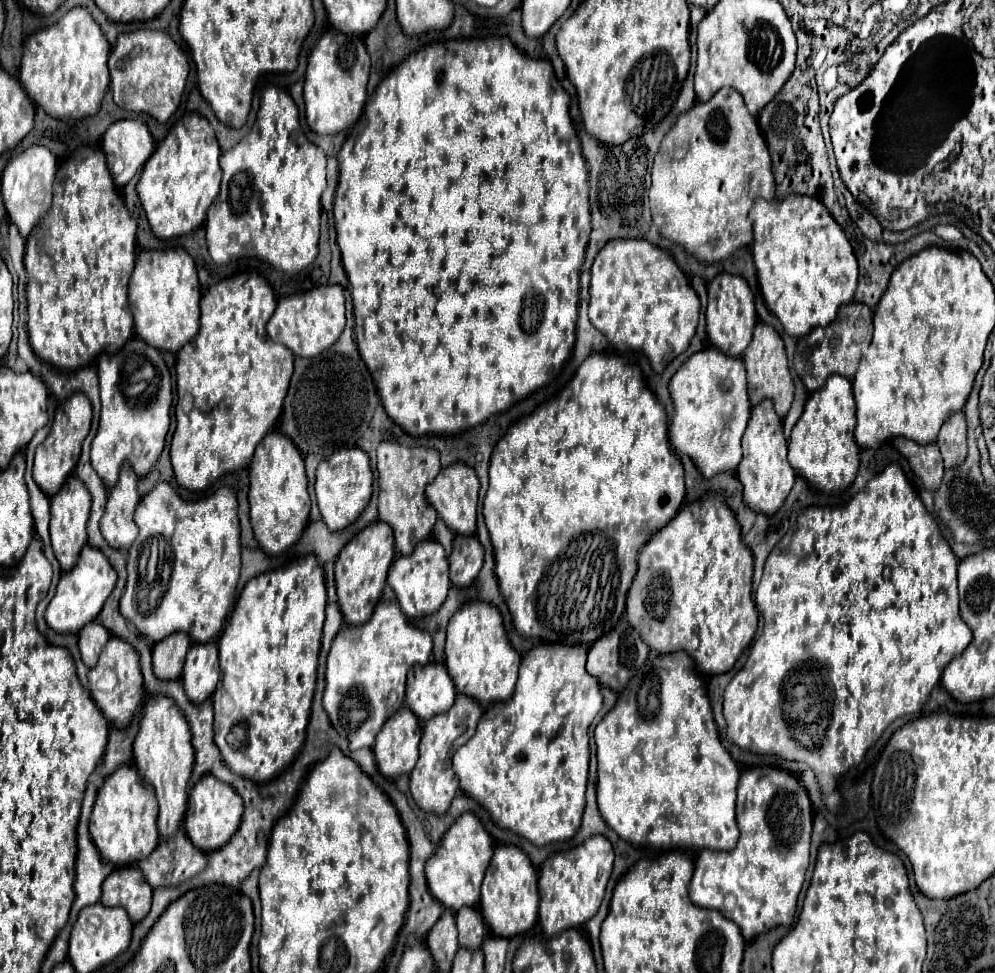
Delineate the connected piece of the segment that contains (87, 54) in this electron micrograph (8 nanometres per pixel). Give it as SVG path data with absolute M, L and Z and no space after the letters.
M73 8L57 24L27 40L19 80L29 98L53 118L81 120L95 116L109 86L109 52L111 46L89 10Z

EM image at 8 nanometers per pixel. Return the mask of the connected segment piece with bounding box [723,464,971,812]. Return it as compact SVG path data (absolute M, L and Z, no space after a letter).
M889 464L881 474L871 478L867 486L850 499L845 506L811 506L807 508L797 524L781 538L781 544L773 548L769 560L763 568L763 578L755 592L755 602L765 618L763 636L759 636L751 650L745 666L733 676L725 688L723 716L727 722L727 738L753 752L753 754L773 754L785 760L805 762L813 768L815 778L821 786L823 802L831 812L843 810L843 796L839 792L839 778L853 766L857 766L867 750L881 738L883 730L899 716L917 714L921 706L929 700L933 686L939 682L943 668L959 656L971 642L971 630L959 614L959 594L957 594L957 566L959 560L953 554L949 542L941 536L941 530L933 516L925 510L919 494L907 482L899 464Z

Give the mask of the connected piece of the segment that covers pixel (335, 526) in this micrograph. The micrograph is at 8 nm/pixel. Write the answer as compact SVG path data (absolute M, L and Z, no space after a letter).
M361 448L335 452L327 460L323 460L317 468L317 482L315 482L317 504L327 528L333 532L347 528L351 522L359 518L359 514L369 504L371 492L373 492L373 472L369 468L369 456Z

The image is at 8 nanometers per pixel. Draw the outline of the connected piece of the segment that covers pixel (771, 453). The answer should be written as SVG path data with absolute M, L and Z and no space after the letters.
M763 400L751 410L751 420L743 434L743 460L737 468L737 480L743 484L745 506L761 514L777 512L793 488L795 470L787 462L787 440L783 436L783 424L771 400Z

